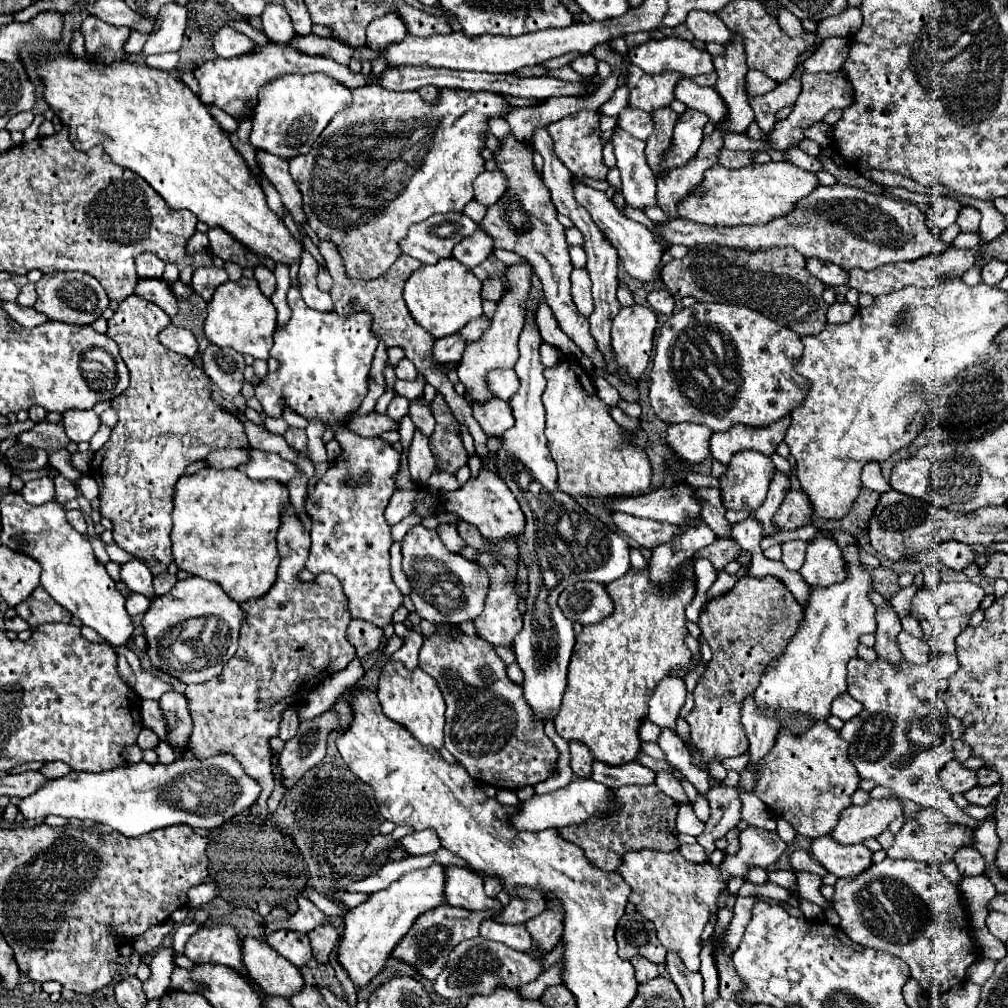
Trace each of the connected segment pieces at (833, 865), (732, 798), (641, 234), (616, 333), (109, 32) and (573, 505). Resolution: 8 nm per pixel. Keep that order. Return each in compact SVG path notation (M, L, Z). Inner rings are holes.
M832 835L812 841L812 855L838 879L856 879L872 865L872 851L860 845L836 845Z
M718 785L714 789L710 789L706 793L706 799L710 803L710 819L706 821L706 829L698 839L700 845L704 845L706 853L710 855L716 847L714 841L724 837L734 825L738 825L740 817L740 797L738 797L738 789L736 787L726 787L726 785Z
M574 181L574 195L576 195L576 201L590 213L590 217L598 225L598 229L612 241L612 245L616 247L618 257L622 259L624 269L628 271L628 275L632 275L634 279L638 279L642 283L658 283L658 281L662 281L660 265L662 265L664 247L656 241L656 237L642 223L630 221L628 217L624 217L618 211L618 207L614 205L614 201L606 197L604 191L596 191L592 187L586 187L586 185L580 185L580 183Z
M642 305L622 307L612 323L612 343L616 365L626 369L630 379L640 379L650 363L656 313Z
M86 17L82 23L82 35L86 39L86 53L92 57L98 57L104 63L112 63L116 55L124 55L122 43L128 39L130 29L128 27L114 27L98 17Z
M526 309L526 323L524 323L524 329L522 329L520 341L518 341L520 357L514 365L514 373L520 381L520 387L508 399L508 405L512 409L516 423L512 429L508 429L500 437L500 449L496 451L496 473L510 487L522 513L526 515L526 527L524 527L522 535L518 535L518 553L520 553L522 563L528 569L528 595L524 599L524 603L526 603L524 627L514 637L514 651L516 651L516 663L524 671L524 683L522 683L524 697L532 705L536 717L546 721L546 719L554 719L560 709L560 701L562 701L562 695L566 689L566 671L568 671L568 663L570 663L570 655L572 655L572 647L574 647L572 623L560 611L558 595L568 585L572 585L584 577L586 579L590 577L592 581L600 581L604 585L620 579L630 569L630 557L628 557L628 543L624 537L620 537L610 527L606 529L606 525L598 517L584 511L570 495L562 493L556 487L556 479L558 479L556 463L550 457L550 451L546 447L546 437L544 437L544 405L542 405L540 397L544 393L546 381L542 375L544 365L538 355L540 343L542 343L542 337L540 337L540 331L536 325L536 313Z

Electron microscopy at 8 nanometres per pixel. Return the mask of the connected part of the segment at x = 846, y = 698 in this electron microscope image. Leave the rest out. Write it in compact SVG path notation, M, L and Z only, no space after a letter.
M842 693L832 703L832 715L840 717L842 721L848 721L848 719L856 717L856 713L860 713L860 709L862 709L862 705L856 699L852 699L848 693Z

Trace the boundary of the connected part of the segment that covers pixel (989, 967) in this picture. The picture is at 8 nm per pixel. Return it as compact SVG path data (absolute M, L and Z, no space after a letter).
M978 959L968 967L968 981L976 985L984 985L984 981L988 981L988 977L994 973L994 965L996 961L992 959Z

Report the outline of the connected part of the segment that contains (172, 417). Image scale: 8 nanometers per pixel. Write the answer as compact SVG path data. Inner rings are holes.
M136 295L124 299L114 317L108 321L106 335L118 343L132 379L130 387L112 401L112 407L118 411L118 423L112 429L112 435L104 443L104 447L92 455L88 469L90 477L94 477L100 487L100 513L102 517L108 517L112 521L116 545L142 559L152 571L152 575L160 575L173 562L170 515L172 493L178 477L184 475L184 469L190 463L206 457L212 451L212 447L248 447L248 437L240 419L214 405L210 381L204 375L204 371L196 365L192 367L192 361L188 357L178 355L168 347L160 345L158 333L168 325L168 315L158 305L152 305L146 299L138 299Z

